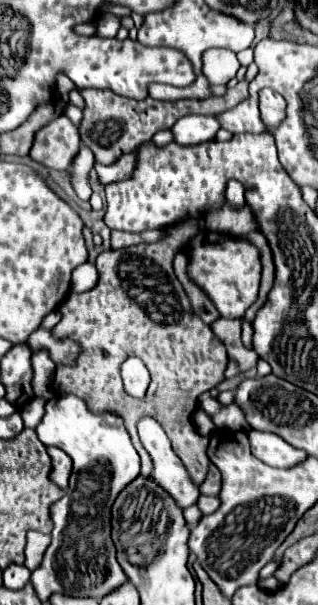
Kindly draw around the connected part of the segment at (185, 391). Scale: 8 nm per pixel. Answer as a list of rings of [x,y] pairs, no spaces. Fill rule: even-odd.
[[[188,220],[188,224],[182,222],[170,226],[168,232],[170,234],[156,244],[104,250],[96,260],[100,274],[96,288],[82,294],[70,294],[70,298],[58,308],[62,320],[52,328],[54,336],[76,340],[82,346],[82,354],[76,366],[56,368],[54,390],[80,396],[94,412],[118,412],[126,422],[134,446],[138,448],[144,476],[152,474],[152,460],[138,440],[136,424],[142,416],[154,416],[168,434],[174,452],[182,458],[194,484],[202,484],[208,474],[208,438],[194,430],[190,418],[196,410],[198,396],[224,380],[228,356],[222,342],[218,350],[218,338],[212,328],[192,312],[190,300],[172,268],[174,256],[198,234],[198,222]],[[138,280],[144,282],[144,290],[138,286]],[[128,290],[136,290],[136,298],[132,298]],[[130,356],[142,358],[152,374],[152,384],[144,400],[128,396],[122,388],[120,364]]]

